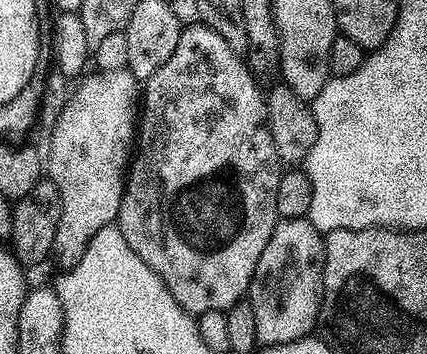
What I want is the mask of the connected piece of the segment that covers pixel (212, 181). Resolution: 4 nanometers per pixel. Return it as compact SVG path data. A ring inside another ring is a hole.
M194 23L186 24L179 35L179 44L175 46L175 52L155 75L151 75L143 82L143 100L139 105L139 132L135 138L135 156L127 170L125 179L125 194L121 200L121 206L117 212L116 224L123 231L123 239L131 243L131 251L163 279L167 291L187 312L194 315L203 311L219 311L231 308L236 301L242 300L249 292L249 284L255 275L255 263L259 263L259 255L263 255L263 247L267 247L267 239L271 239L271 231L275 231L277 222L277 208L275 207L275 195L279 191L279 179L283 172L283 166L279 155L275 151L275 143L271 139L269 130L269 112L265 106L266 94L261 93L259 84L249 66L245 64L242 54L231 51L227 43L223 43L220 35L215 35L211 27Z

